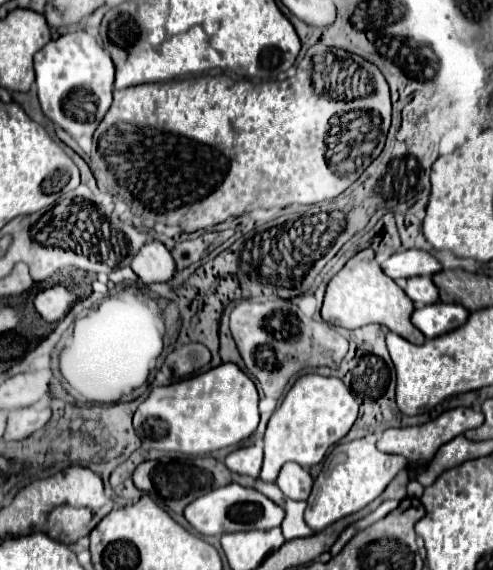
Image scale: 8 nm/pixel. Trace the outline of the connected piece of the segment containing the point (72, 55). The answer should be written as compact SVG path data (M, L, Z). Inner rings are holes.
M87 32L63 34L35 54L35 85L43 114L73 138L93 132L111 106L113 62Z

